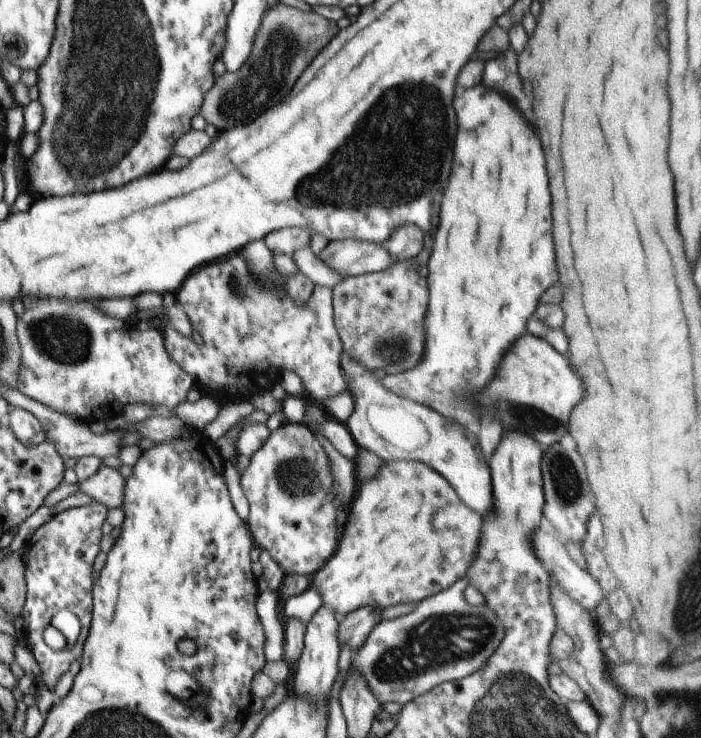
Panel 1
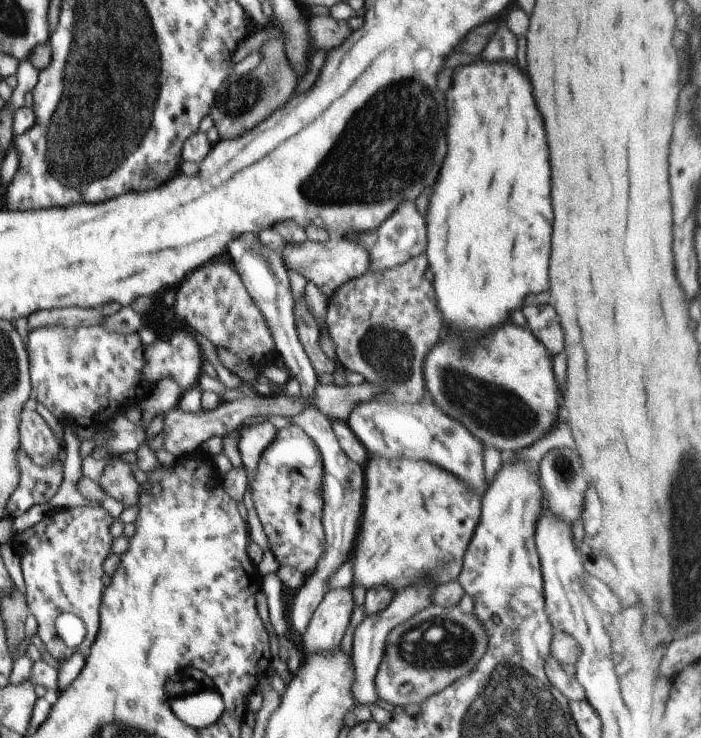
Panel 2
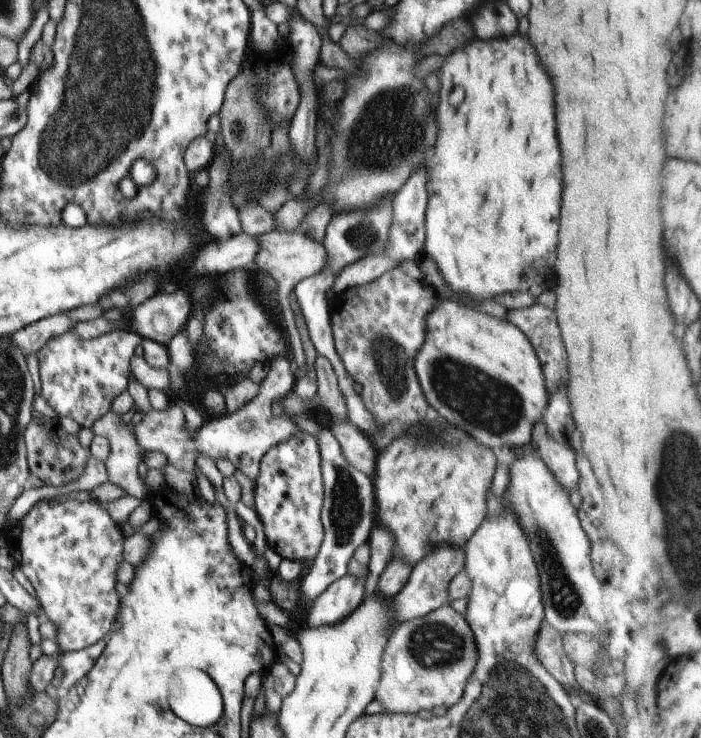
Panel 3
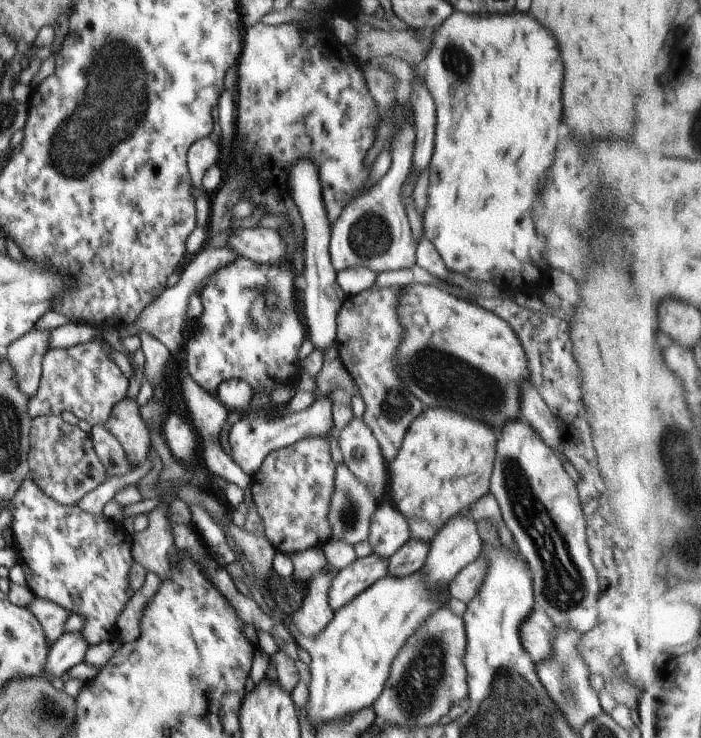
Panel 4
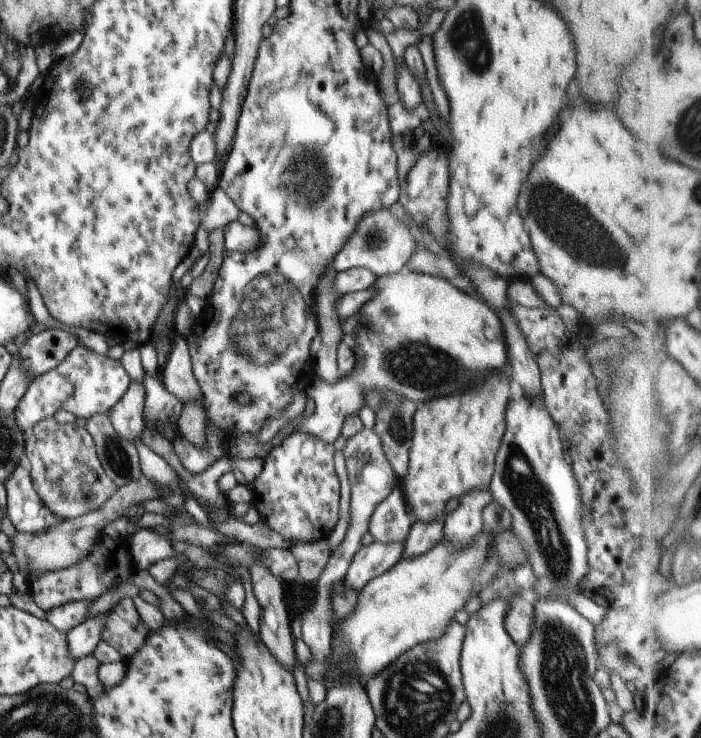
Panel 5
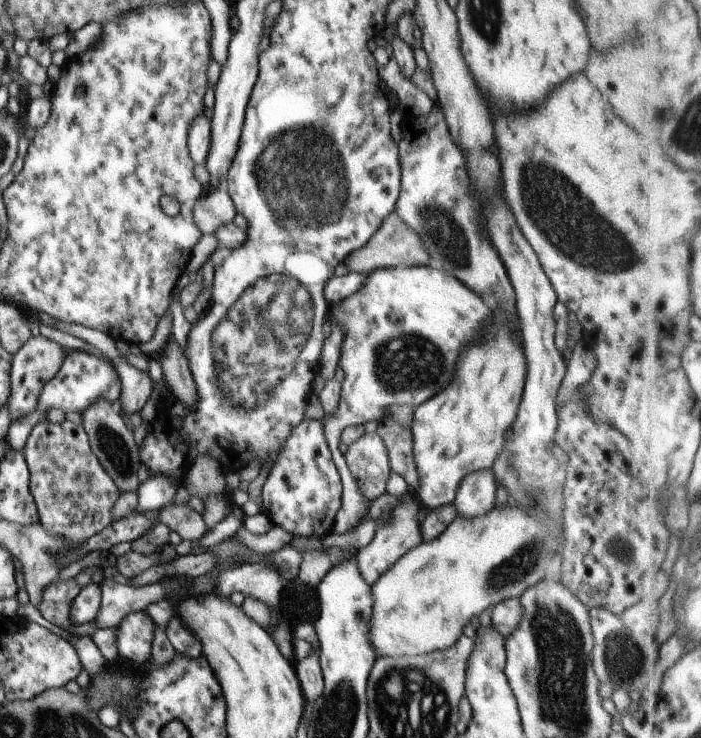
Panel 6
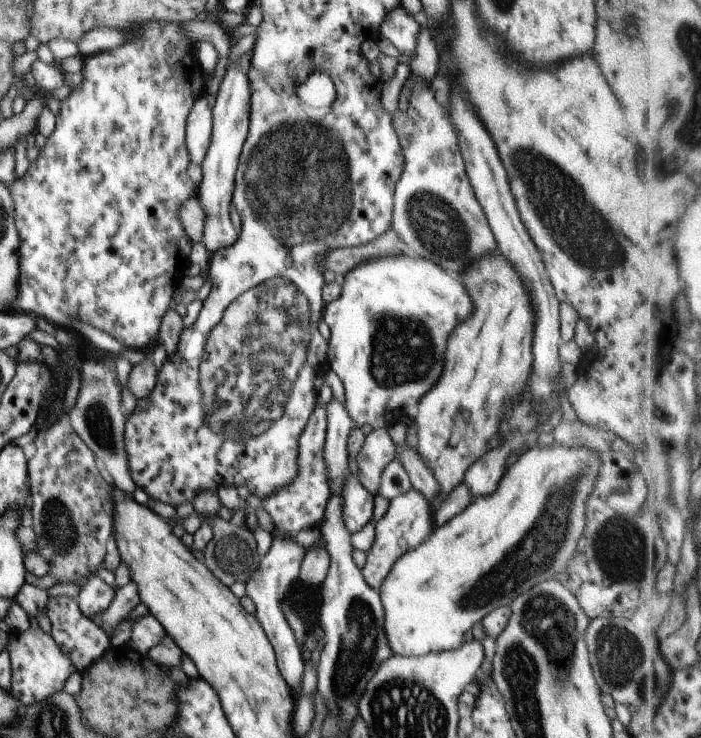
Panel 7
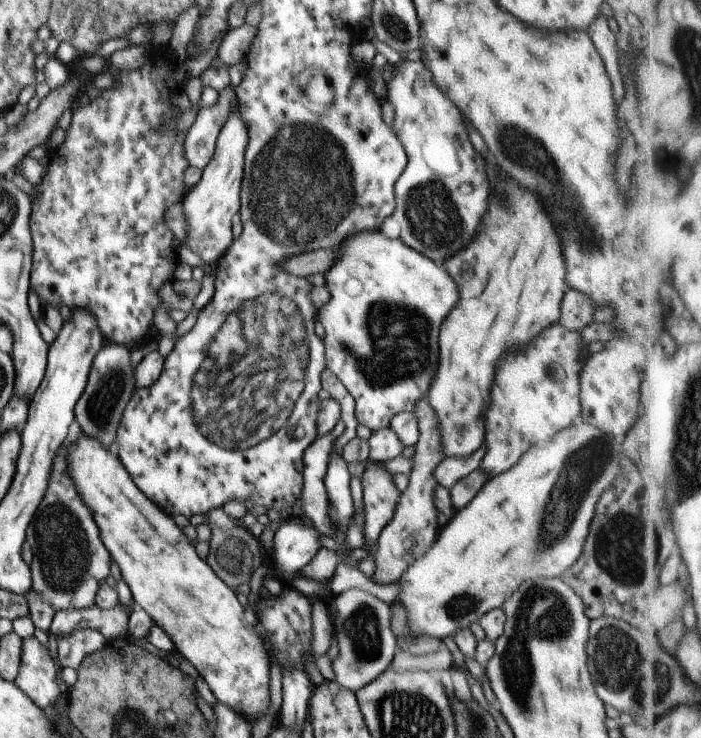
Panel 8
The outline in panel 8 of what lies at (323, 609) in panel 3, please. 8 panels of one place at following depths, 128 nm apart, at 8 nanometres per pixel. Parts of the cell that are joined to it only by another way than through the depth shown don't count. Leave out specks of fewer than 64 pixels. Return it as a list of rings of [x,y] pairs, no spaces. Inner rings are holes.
[[[425,396],[415,404],[413,410],[418,423],[418,438],[413,445],[413,457],[411,458],[411,473],[408,476],[408,486],[397,496],[391,520],[383,526],[373,557],[373,574],[369,580],[373,580],[377,586],[387,586],[397,581],[401,572],[405,572],[405,566],[409,566],[411,560],[421,558],[431,546],[435,532],[437,532],[437,510],[433,506],[433,468],[444,460],[441,450],[441,438],[437,430],[437,418],[433,410],[427,406]]]

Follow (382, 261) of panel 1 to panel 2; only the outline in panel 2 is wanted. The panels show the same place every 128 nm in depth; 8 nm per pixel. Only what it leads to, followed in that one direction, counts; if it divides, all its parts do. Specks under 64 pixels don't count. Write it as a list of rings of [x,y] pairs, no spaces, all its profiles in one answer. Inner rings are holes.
[[[339,233],[331,235],[327,241],[317,242],[305,239],[298,243],[285,243],[278,253],[285,270],[300,274],[307,283],[315,284],[319,292],[327,298],[337,292],[338,286],[368,270],[368,252],[359,245],[345,240]]]

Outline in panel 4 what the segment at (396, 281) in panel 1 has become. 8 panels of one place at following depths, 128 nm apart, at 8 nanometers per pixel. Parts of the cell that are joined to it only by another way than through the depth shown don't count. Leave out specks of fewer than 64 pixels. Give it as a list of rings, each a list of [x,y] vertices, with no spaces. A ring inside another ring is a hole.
[[[373,286],[345,297],[336,314],[333,345],[364,402],[365,411],[361,420],[371,429],[387,463],[396,457],[410,422],[424,409],[419,400],[402,386],[392,362],[402,335],[396,300],[403,289],[404,286],[391,286],[377,290]]]

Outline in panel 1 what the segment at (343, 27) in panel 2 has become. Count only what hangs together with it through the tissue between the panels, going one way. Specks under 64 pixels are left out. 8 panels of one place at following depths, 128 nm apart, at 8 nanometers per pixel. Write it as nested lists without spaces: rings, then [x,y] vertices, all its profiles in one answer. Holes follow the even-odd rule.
[[[279,3],[266,10],[260,24],[249,60],[243,62],[243,66],[239,68],[239,74],[221,74],[221,77],[214,80],[213,86],[203,94],[198,114],[203,117],[205,123],[213,125],[217,132],[231,129],[239,124],[250,124],[265,111],[265,108],[269,108],[269,106],[277,104],[281,98],[285,98],[285,94],[289,94],[297,76],[309,66],[313,56],[317,54],[311,50],[321,50],[337,32],[335,22],[325,20],[318,13],[301,12],[301,10]]]

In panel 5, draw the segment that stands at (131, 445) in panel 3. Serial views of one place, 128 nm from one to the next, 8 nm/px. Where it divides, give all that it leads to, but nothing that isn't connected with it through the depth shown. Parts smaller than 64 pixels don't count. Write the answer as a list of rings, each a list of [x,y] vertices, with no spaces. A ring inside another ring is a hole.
[[[130,380],[123,396],[107,412],[113,428],[130,443],[133,443],[134,438],[140,439],[141,431],[145,428],[143,407],[143,385]]]

